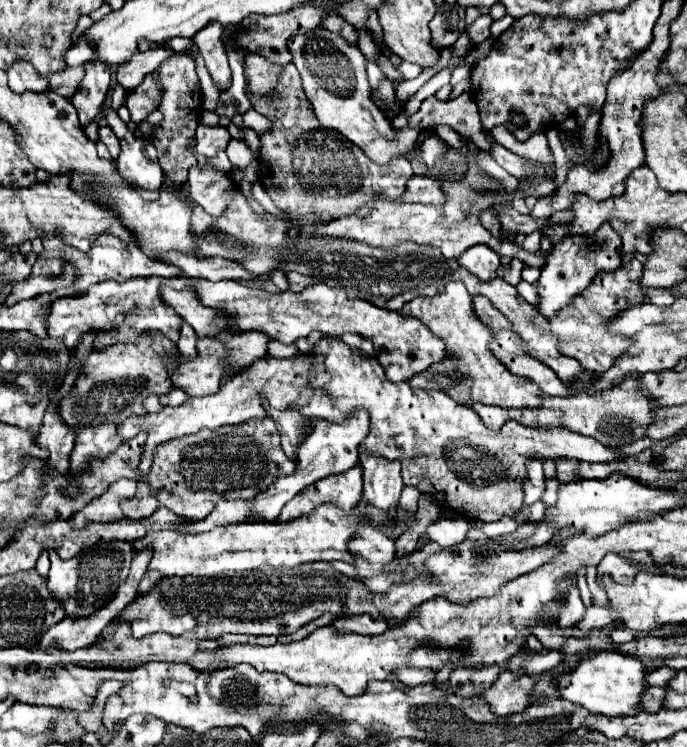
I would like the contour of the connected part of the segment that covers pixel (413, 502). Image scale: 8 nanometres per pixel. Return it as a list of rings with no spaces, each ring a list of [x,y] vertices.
[[[404,487],[398,505],[404,505],[404,509],[408,509],[408,511],[412,509],[414,511],[418,507],[418,497],[420,497],[420,493],[414,487]]]

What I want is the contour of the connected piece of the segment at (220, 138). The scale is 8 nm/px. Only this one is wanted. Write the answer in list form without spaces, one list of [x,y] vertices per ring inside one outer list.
[[[198,125],[196,131],[196,153],[212,157],[218,151],[224,151],[232,135],[222,125]]]

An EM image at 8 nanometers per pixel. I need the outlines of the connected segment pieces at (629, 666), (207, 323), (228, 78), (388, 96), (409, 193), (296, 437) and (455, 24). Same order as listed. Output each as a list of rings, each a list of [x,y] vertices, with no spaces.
[[[598,651],[596,657],[582,661],[572,673],[564,673],[554,679],[558,681],[562,699],[582,705],[592,713],[636,715],[642,711],[640,699],[648,689],[646,673],[648,667],[632,655],[620,655],[616,651]]]
[[[170,287],[162,289],[162,297],[164,301],[174,307],[174,311],[194,327],[194,331],[198,333],[198,337],[206,337],[206,335],[216,335],[216,327],[214,327],[214,317],[216,315],[224,315],[224,313],[216,313],[214,309],[208,309],[204,305],[200,305],[200,301],[196,301],[194,293],[190,289],[184,291],[172,291]]]
[[[208,25],[208,29],[202,29],[200,33],[196,33],[194,41],[196,41],[196,47],[198,47],[198,51],[206,63],[206,69],[213,82],[216,83],[216,87],[220,91],[224,91],[232,83],[232,75],[230,75],[226,49],[220,41],[220,35],[222,35],[220,25]]]
[[[382,77],[380,87],[372,89],[372,101],[380,111],[392,111],[392,117],[396,117],[402,111],[402,103],[396,99],[396,85],[388,77]]]
[[[414,175],[406,183],[406,193],[398,197],[398,201],[406,203],[424,203],[424,205],[434,205],[436,209],[442,209],[446,203],[446,197],[442,193],[442,183],[444,179],[438,177],[426,177],[426,175]]]
[[[266,407],[268,415],[276,421],[276,427],[278,427],[278,433],[282,437],[282,449],[288,457],[294,457],[296,459],[296,449],[298,445],[306,439],[306,435],[312,431],[312,427],[306,427],[302,429],[302,421],[306,421],[306,417],[300,415],[300,411],[296,409],[284,409],[284,411],[276,411],[276,409],[270,409]]]
[[[440,5],[436,9],[434,21],[430,23],[432,45],[444,49],[454,45],[454,41],[464,33],[464,7],[460,5]]]

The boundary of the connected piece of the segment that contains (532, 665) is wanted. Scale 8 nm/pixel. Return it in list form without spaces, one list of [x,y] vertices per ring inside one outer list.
[[[562,651],[528,653],[528,657],[524,659],[524,665],[522,665],[522,673],[524,675],[540,675],[540,673],[546,673],[546,671],[554,669],[562,661],[564,661],[564,653]]]

